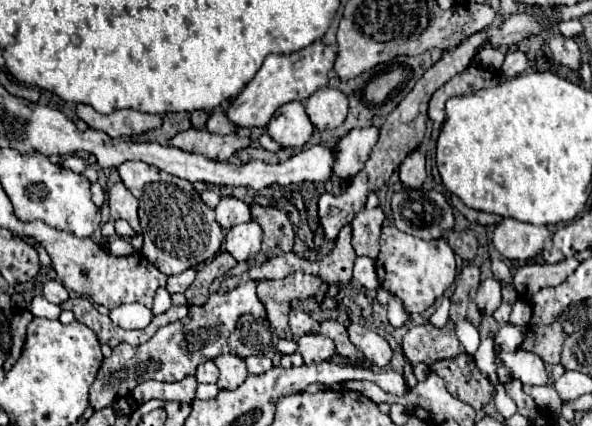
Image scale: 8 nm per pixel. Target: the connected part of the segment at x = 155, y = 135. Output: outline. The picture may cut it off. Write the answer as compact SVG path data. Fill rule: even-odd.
M168 113L164 115L164 123L160 129L152 129L142 135L142 141L158 141L162 145L168 145L168 141L178 135L180 131L190 129L190 115L188 113Z

